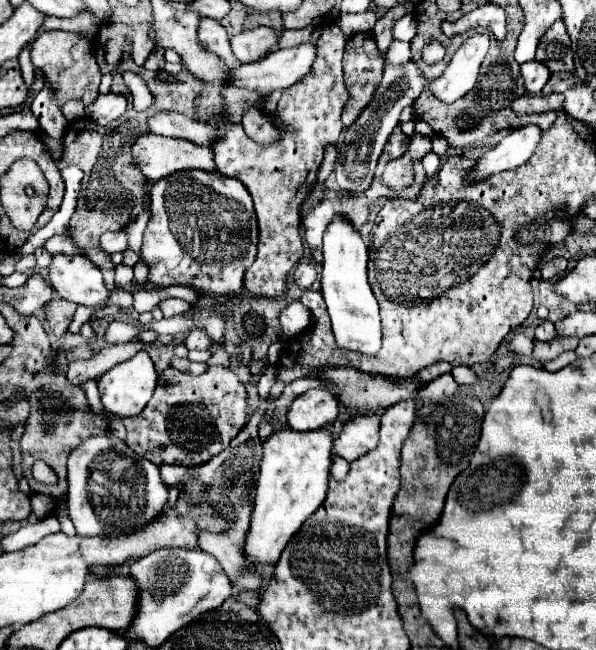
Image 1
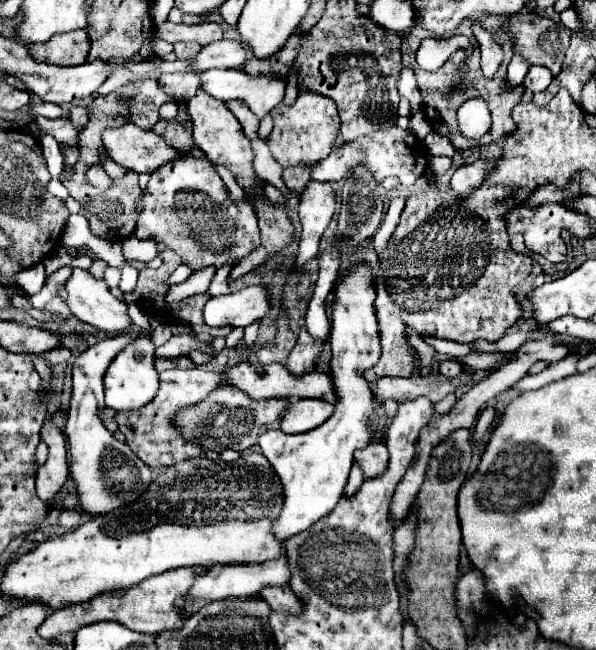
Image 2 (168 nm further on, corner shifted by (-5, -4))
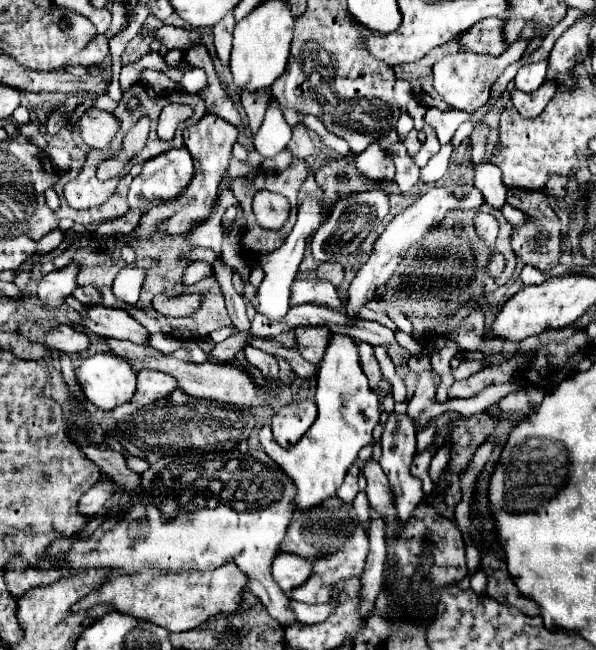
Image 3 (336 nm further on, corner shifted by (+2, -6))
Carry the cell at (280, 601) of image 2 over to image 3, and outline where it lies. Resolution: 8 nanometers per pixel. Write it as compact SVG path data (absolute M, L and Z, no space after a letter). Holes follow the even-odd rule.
M291 602L291 610L295 612L297 622L303 622L303 624L323 622L323 620L335 610L335 602L331 602L331 604L323 604L323 606L309 606L309 604Z

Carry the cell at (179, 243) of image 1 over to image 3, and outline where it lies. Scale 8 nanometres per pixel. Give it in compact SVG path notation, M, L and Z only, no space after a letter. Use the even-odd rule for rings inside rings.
M187 148L169 150L169 160L159 158L159 160L155 160L155 164L143 164L141 174L137 178L133 178L133 182L131 182L129 206L137 208L137 210L145 210L149 206L161 206L161 204L173 202L191 184L193 174L195 174L195 166L193 166L193 158L187 152Z

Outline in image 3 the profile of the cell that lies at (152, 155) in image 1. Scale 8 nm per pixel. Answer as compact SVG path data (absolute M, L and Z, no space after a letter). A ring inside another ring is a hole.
M89 108L75 126L81 128L81 138L85 140L85 144L99 152L109 152L111 140L115 138L115 132L121 128L119 120L111 112L95 108Z

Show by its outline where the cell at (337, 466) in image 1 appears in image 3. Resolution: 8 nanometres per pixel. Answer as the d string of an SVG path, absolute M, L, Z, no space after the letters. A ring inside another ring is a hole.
M353 464L345 476L345 482L341 484L341 490L337 492L337 498L345 504L351 504L353 498L357 496L359 488L357 488L357 476L359 476L359 464Z

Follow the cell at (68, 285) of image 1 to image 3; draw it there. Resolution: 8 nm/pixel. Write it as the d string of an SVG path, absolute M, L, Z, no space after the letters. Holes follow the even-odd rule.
M85 304L79 312L81 322L87 332L99 338L117 338L131 340L135 344L147 346L149 332L125 310L109 308L103 304Z

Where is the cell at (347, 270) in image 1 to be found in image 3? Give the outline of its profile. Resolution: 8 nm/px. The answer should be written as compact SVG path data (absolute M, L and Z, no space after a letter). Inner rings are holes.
M337 332L331 336L317 372L315 402L319 408L315 424L289 450L281 448L275 442L270 426L263 426L259 432L259 440L265 454L275 460L277 466L297 486L297 496L293 500L297 512L311 510L323 500L335 496L335 492L343 484L347 470L357 460L359 450L373 442L371 432L381 416L379 398L373 390L369 390L367 376L361 368L357 342L351 336L343 336Z

